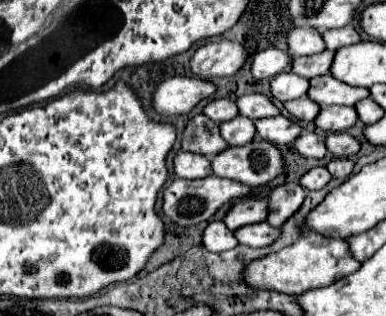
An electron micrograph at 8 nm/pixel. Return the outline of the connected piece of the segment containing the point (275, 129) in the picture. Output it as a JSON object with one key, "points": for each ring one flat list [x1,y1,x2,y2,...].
{"points":[[277,115,277,117,269,117,269,119,259,119,255,121,257,133,261,139,275,143,275,145,291,145,293,139,297,139,297,135,301,135,301,125,295,123,293,119,285,117,285,115]]}

